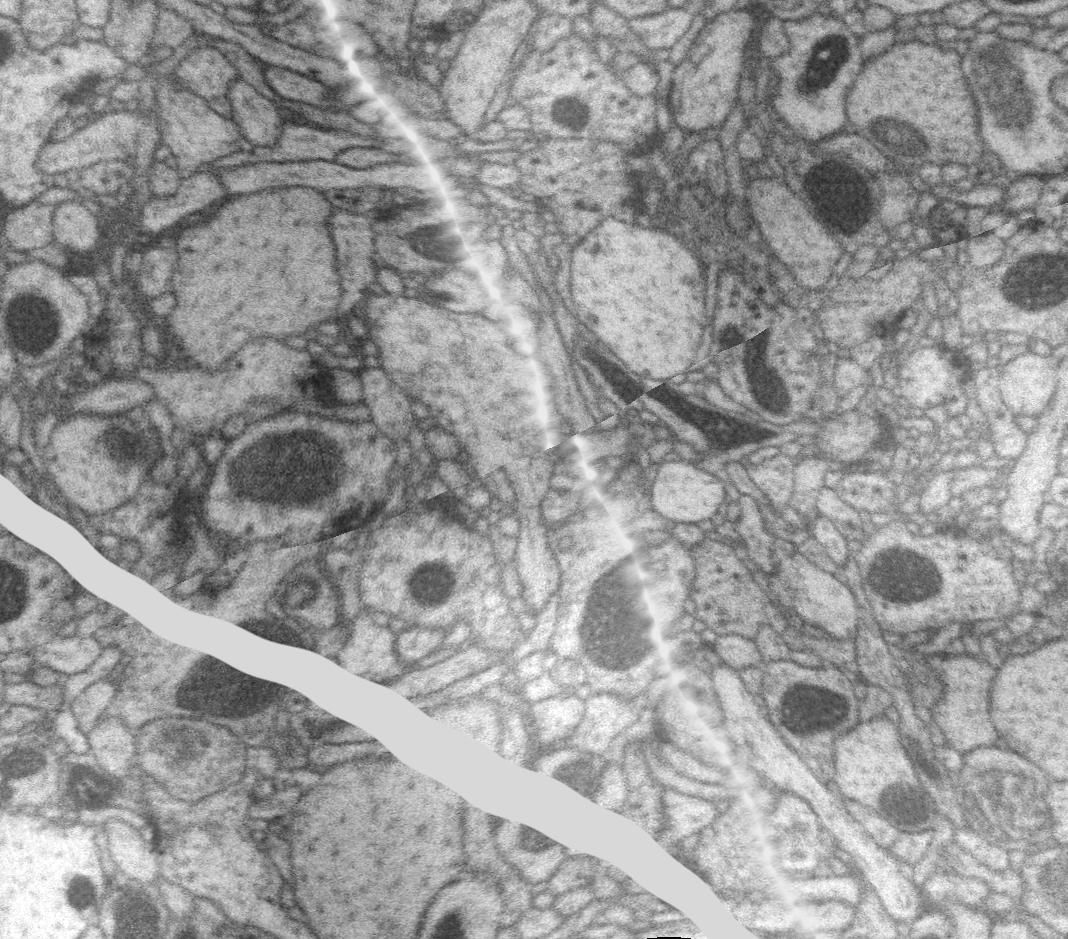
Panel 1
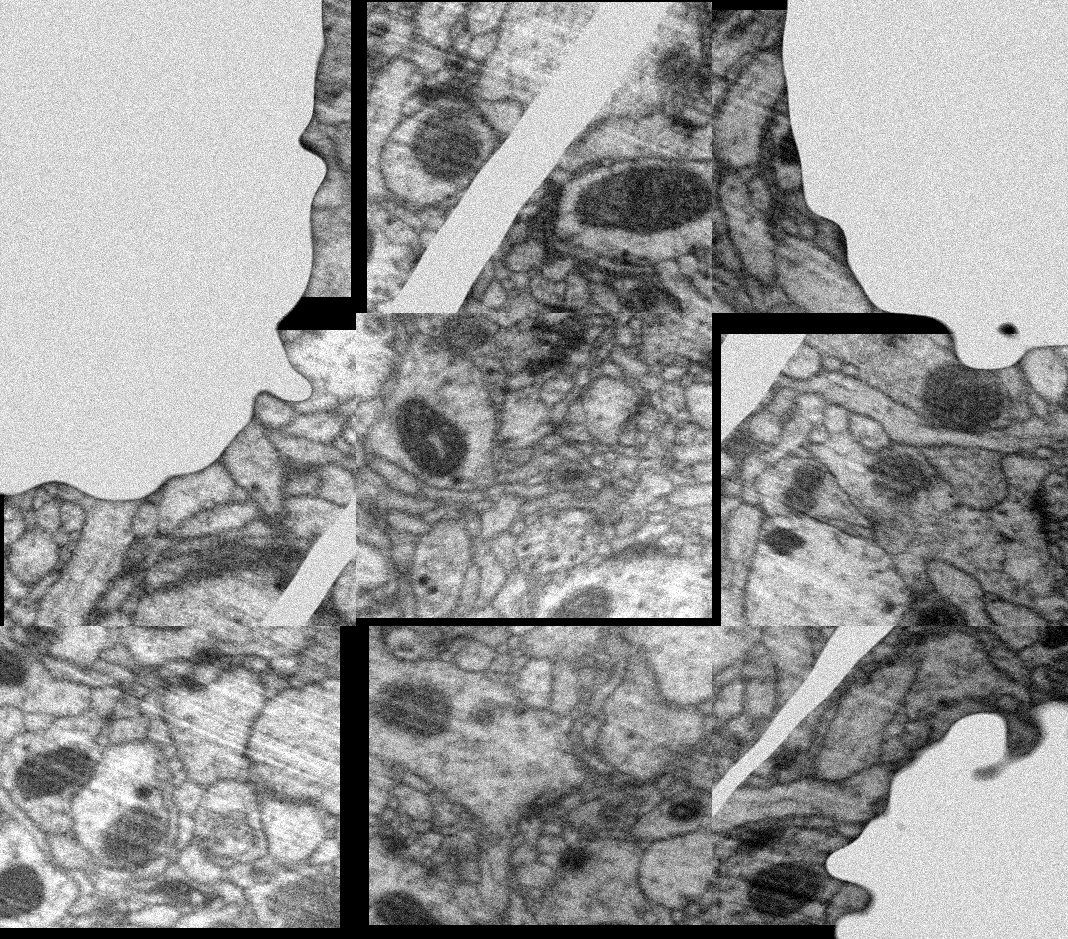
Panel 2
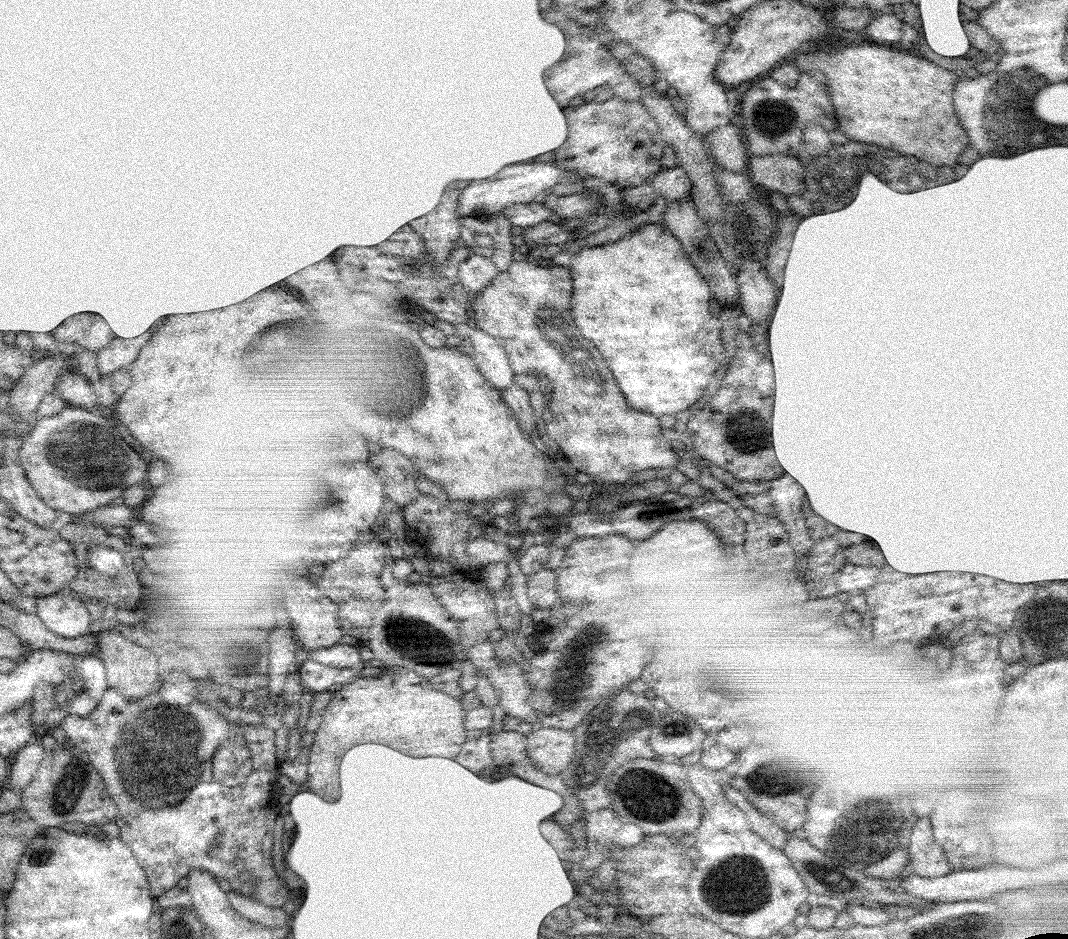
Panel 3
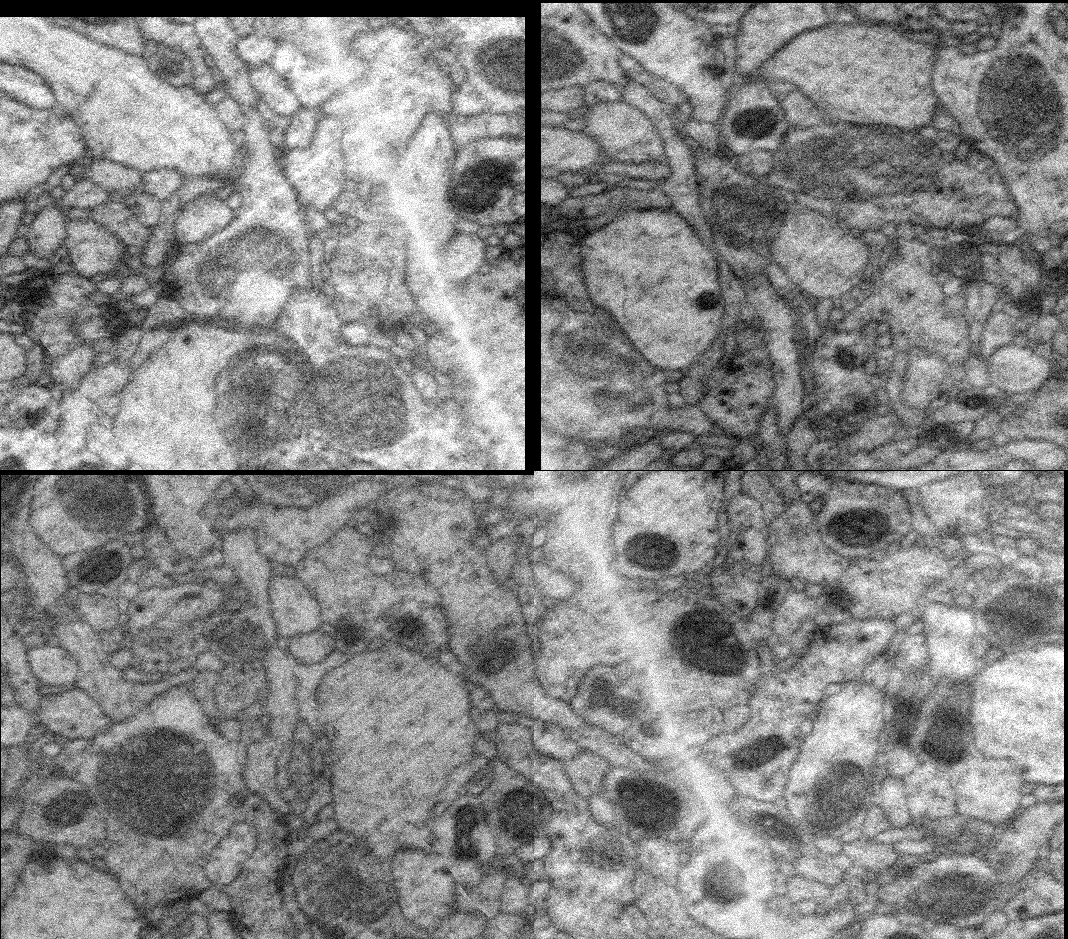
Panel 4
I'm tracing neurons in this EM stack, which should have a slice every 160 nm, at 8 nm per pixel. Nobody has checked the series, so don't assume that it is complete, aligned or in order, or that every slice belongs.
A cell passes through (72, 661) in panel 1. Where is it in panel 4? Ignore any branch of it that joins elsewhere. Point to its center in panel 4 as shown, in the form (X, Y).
(51, 665)

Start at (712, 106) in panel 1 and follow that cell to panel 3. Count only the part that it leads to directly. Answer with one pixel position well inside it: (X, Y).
(764, 36)

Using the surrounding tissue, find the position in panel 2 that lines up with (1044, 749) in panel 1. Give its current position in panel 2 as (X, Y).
(283, 777)

